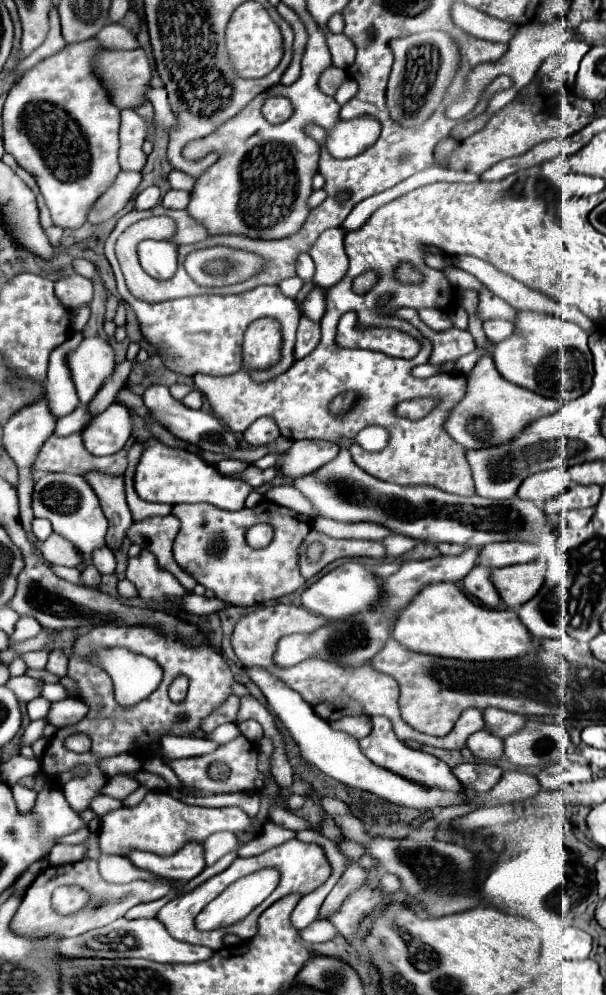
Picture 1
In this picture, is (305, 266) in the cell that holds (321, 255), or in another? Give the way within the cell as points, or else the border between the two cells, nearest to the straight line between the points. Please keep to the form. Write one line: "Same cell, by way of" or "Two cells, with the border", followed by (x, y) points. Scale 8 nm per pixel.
Two cells, with the border (308, 253), (315, 264), (315, 273), (312, 280), (315, 287)

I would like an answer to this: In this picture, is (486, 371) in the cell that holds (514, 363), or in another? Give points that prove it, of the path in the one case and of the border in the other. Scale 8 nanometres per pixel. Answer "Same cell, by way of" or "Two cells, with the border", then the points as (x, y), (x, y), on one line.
Two cells, with the border (491, 352), (498, 372), (508, 382), (526, 388), (526, 390), (537, 392), (540, 396), (557, 398), (558, 400)

